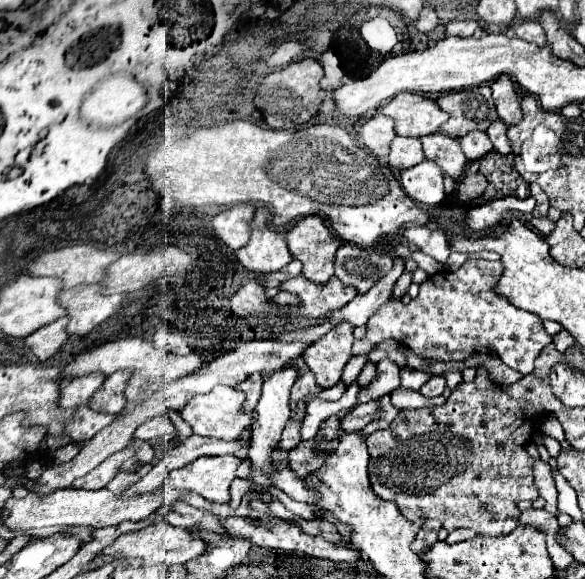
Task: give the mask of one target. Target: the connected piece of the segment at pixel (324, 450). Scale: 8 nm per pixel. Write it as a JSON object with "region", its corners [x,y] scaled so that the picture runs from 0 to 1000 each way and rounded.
{"region":[[[533,758],[523,765],[509,765],[492,786],[496,789],[492,807],[503,810],[509,824],[520,824],[523,817],[544,810],[544,800],[550,800],[564,786],[564,775],[571,775],[571,762]]]}

